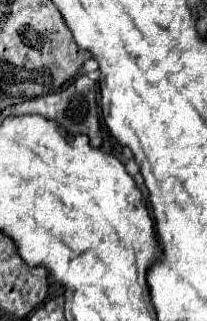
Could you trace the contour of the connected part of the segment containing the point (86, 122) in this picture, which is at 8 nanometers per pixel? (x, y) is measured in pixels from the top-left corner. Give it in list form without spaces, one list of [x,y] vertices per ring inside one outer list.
[[[77,75],[61,93],[35,99],[33,113],[55,119],[69,133],[89,135],[95,147],[101,147],[101,127],[97,117],[95,81],[87,75]]]

